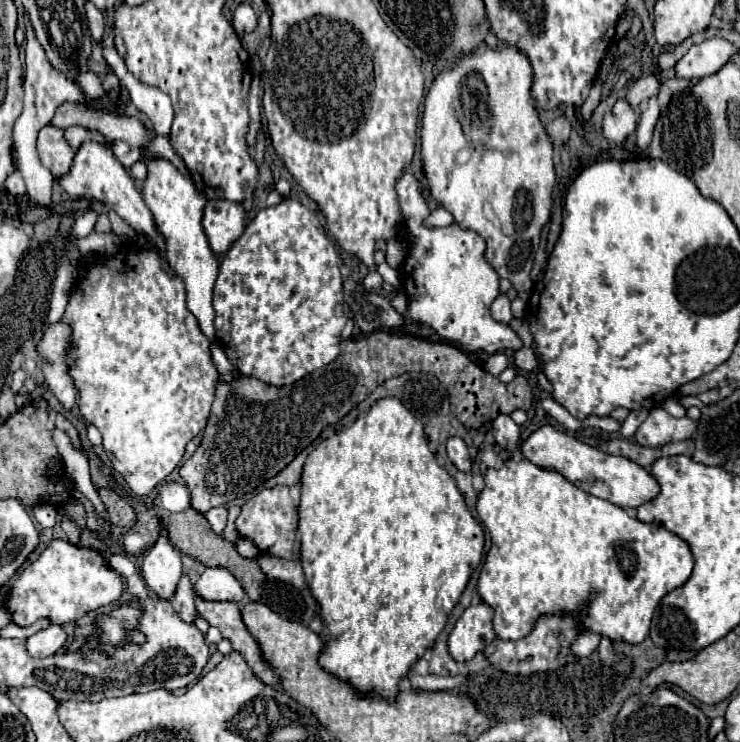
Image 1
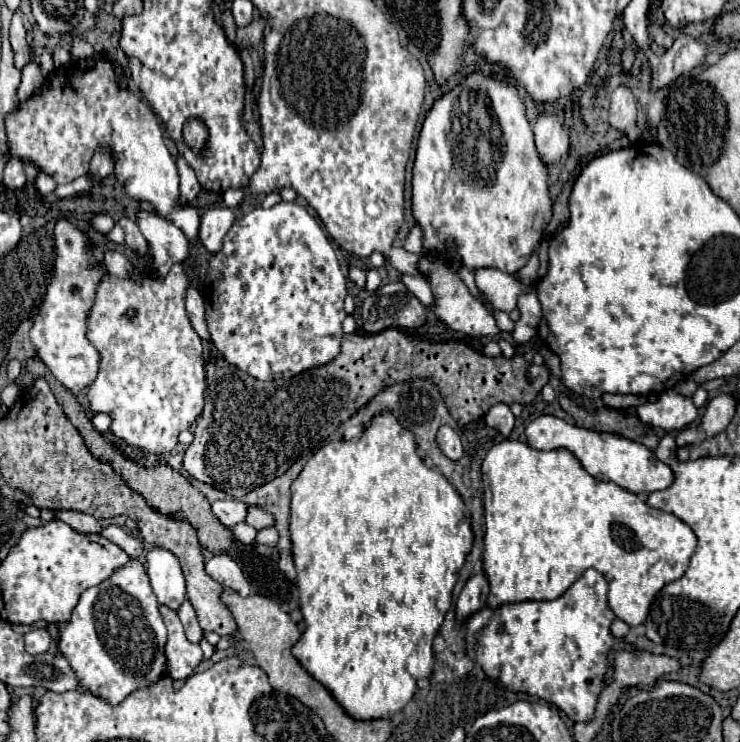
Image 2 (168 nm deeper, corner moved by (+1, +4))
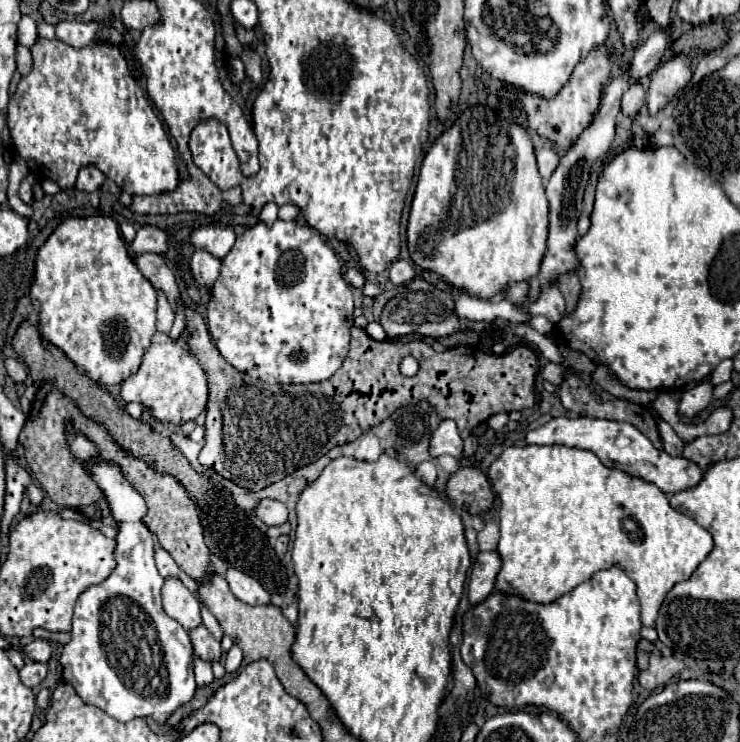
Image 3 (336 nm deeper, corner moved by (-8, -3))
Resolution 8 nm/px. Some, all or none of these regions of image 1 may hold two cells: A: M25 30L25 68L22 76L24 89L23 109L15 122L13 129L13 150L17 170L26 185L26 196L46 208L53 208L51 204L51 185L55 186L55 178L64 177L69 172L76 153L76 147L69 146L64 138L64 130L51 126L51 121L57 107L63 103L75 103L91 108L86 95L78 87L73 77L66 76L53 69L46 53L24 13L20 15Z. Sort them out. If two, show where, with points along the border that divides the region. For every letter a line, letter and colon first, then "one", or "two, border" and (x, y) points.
A: two, border (50, 124), (44, 125), (38, 131), (35, 150), (40, 162), (54, 178)

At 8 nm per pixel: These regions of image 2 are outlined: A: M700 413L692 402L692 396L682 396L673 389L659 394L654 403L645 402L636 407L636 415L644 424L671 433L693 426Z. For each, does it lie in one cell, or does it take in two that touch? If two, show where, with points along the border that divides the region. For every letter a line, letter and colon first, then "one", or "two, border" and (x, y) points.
A: one

